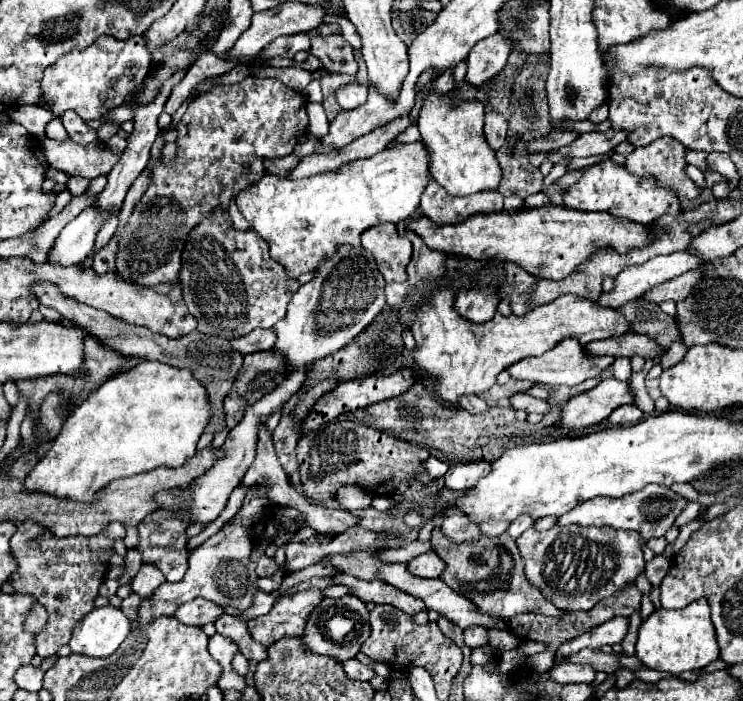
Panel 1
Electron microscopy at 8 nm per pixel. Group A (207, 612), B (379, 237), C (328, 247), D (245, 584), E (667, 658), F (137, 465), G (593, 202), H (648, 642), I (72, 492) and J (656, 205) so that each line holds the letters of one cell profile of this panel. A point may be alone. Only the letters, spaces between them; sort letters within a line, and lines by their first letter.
A
B
C
D
E H
F I
G J

